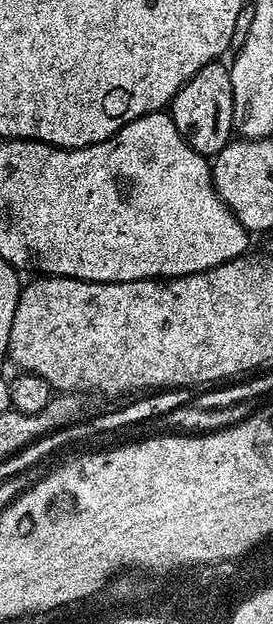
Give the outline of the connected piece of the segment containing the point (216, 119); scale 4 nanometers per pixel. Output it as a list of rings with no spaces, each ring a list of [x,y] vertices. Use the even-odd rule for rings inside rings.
[[[215,61],[199,68],[199,72],[195,72],[195,76],[191,76],[191,80],[187,80],[187,84],[183,84],[183,88],[179,88],[174,96],[171,113],[175,128],[179,128],[182,138],[191,149],[206,156],[219,153],[235,134],[228,65]]]

